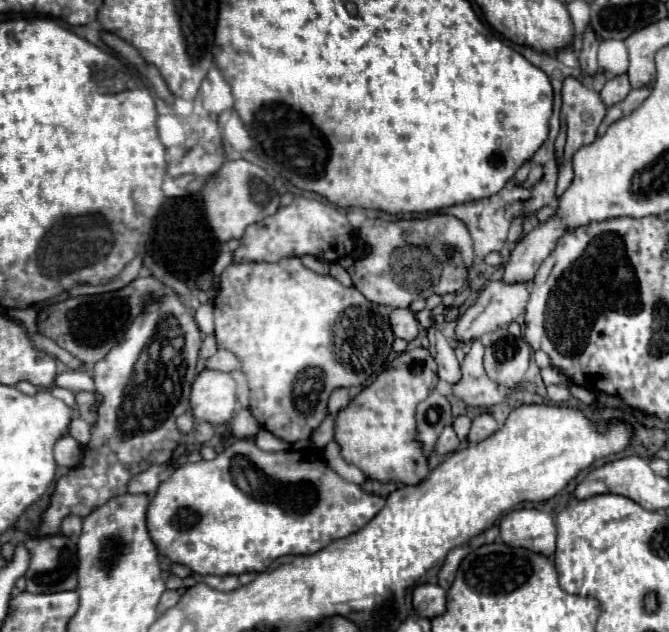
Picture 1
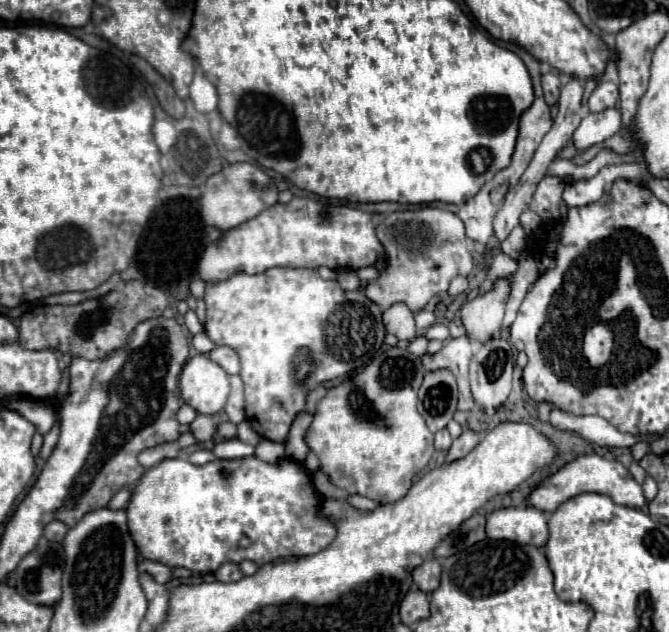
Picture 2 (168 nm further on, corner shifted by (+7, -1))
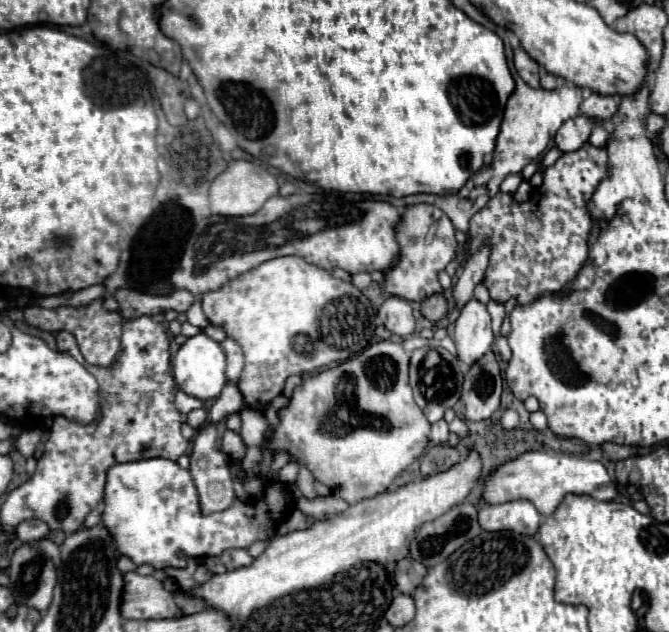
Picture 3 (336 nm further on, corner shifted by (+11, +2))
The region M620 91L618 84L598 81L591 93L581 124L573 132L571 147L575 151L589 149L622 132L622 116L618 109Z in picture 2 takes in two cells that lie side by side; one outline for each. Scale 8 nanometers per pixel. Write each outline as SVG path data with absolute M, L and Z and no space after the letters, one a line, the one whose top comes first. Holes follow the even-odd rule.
M599 80L596 89L589 97L586 109L590 112L600 112L609 107L618 106L618 101L620 101L618 84Z
M618 106L609 107L600 112L587 111L579 127L573 132L571 147L575 151L589 149L593 145L605 142L622 132L622 116Z

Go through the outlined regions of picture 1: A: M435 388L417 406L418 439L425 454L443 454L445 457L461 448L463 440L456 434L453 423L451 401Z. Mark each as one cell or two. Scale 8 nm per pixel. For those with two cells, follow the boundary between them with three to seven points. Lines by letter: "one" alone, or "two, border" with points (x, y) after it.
A: two, border (450, 424), (447, 424), (440, 431), (432, 448), (434, 453)

